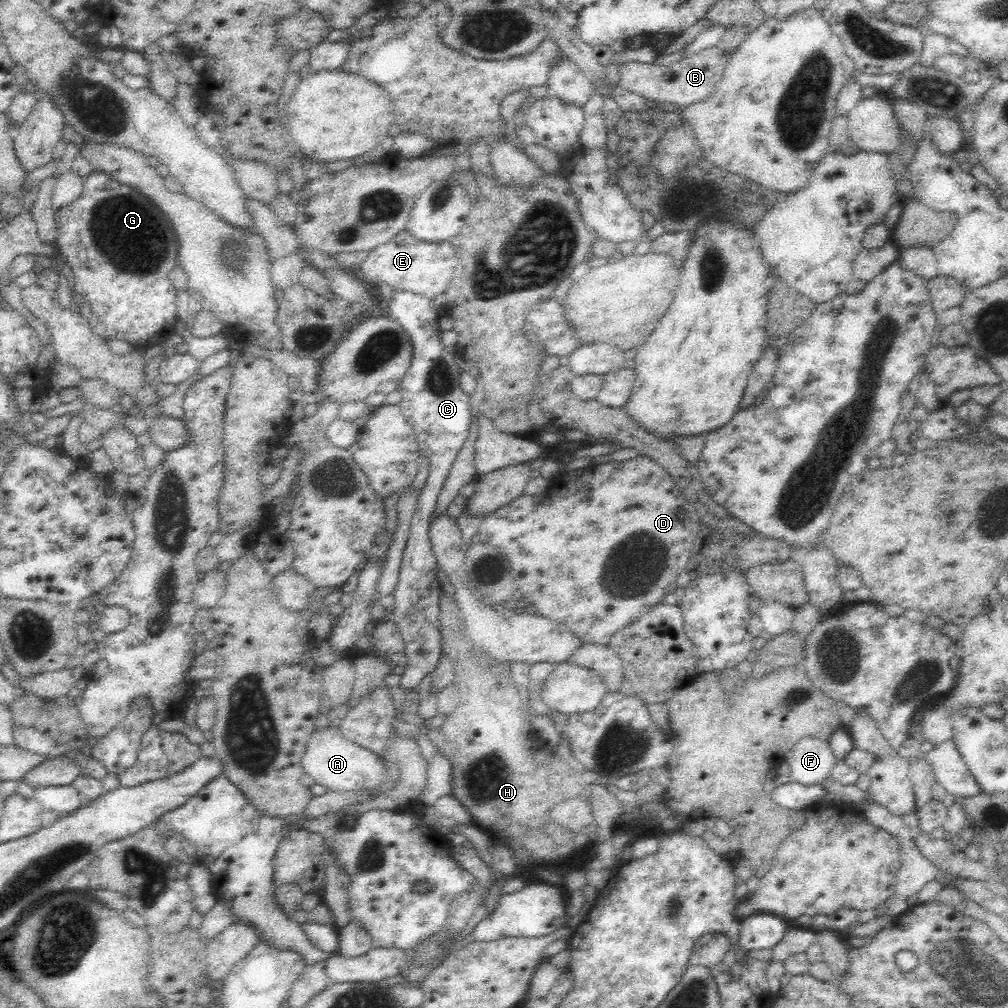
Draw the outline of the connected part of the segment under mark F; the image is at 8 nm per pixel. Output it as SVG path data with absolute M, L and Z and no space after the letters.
M815 737L802 738L787 754L790 781L804 786L824 787L838 762L829 743Z

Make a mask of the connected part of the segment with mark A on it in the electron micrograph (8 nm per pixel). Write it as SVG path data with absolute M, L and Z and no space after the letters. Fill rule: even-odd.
M335 724L312 732L302 756L301 774L333 792L377 790L387 786L388 781L388 770L374 752L350 742Z

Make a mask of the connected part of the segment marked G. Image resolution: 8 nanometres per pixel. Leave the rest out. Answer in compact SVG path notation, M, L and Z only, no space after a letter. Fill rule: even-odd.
M94 170L84 179L83 191L80 193L80 196L74 202L55 209L54 213L54 222L57 228L57 237L55 238L54 245L59 255L64 258L64 262L68 264L70 272L72 272L74 277L73 289L88 300L90 309L94 313L93 323L102 332L106 340L126 341L139 348L150 348L152 345L161 344L174 334L178 320L176 305L178 291L170 284L169 280L170 272L178 269L178 264L176 264L176 258L178 258L176 236L174 236L174 230L172 230L171 221L155 205L155 202L148 200L144 194L140 194L136 187L120 184L117 178L113 178L105 172Z

